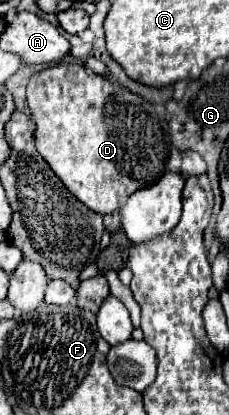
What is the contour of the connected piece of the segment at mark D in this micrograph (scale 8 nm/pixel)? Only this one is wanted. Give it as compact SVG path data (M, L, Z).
M56 63L32 75L28 81L26 99L32 113L30 119L34 123L34 145L38 153L48 161L50 169L58 179L62 179L66 189L88 209L108 215L118 209L118 195L132 195L140 187L150 187L166 173L172 151L166 119L154 103L128 91L114 79L98 75L78 63Z

